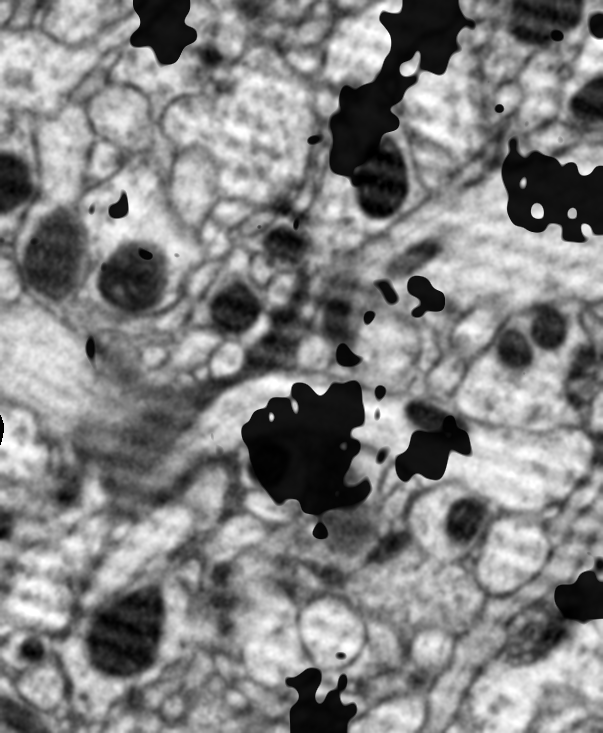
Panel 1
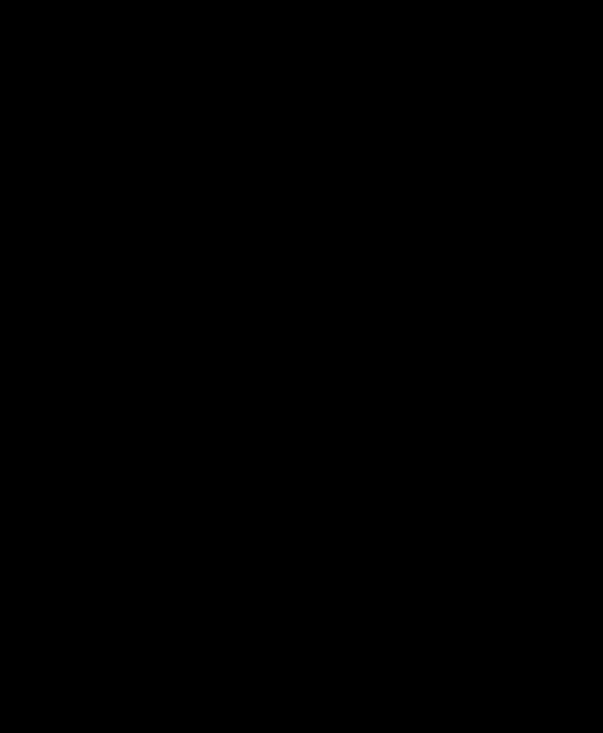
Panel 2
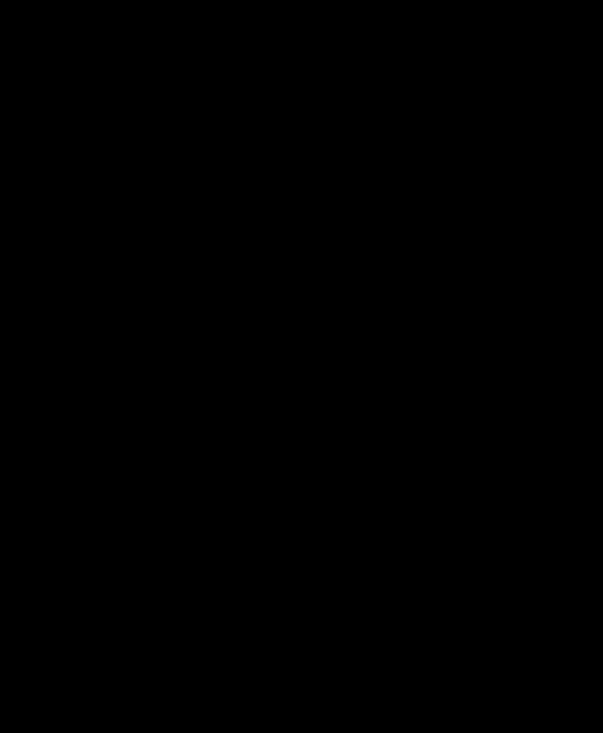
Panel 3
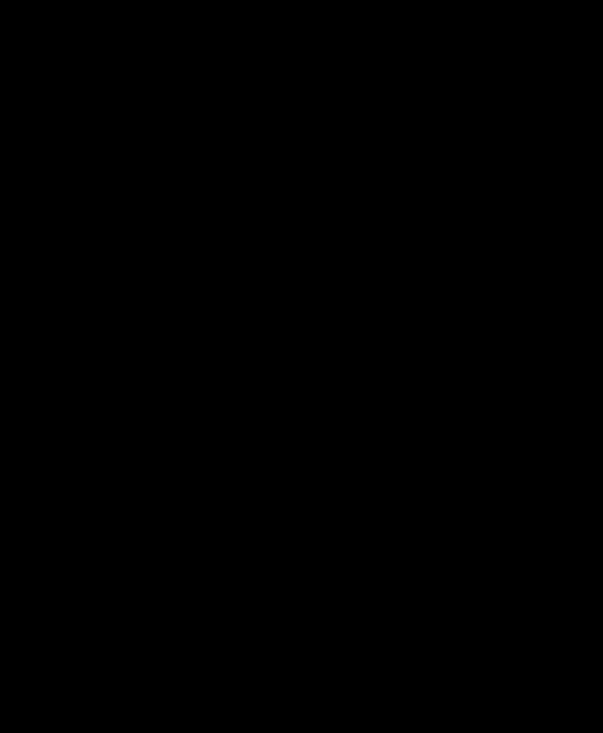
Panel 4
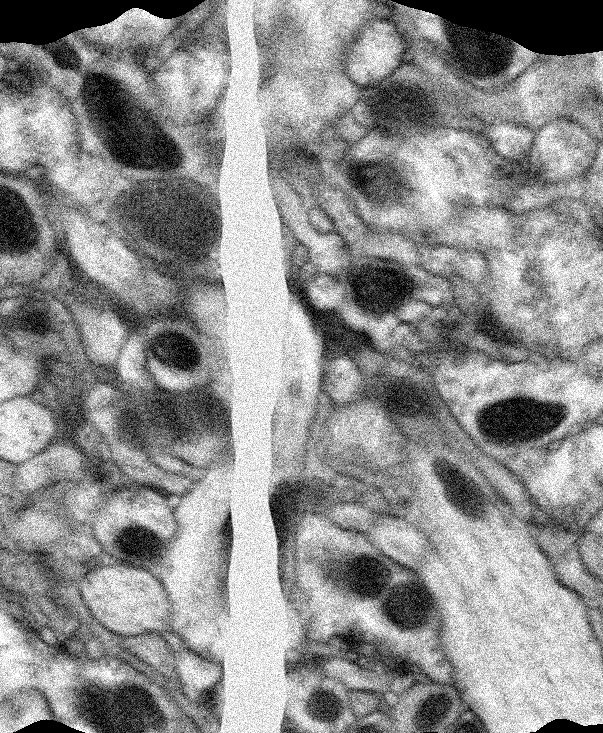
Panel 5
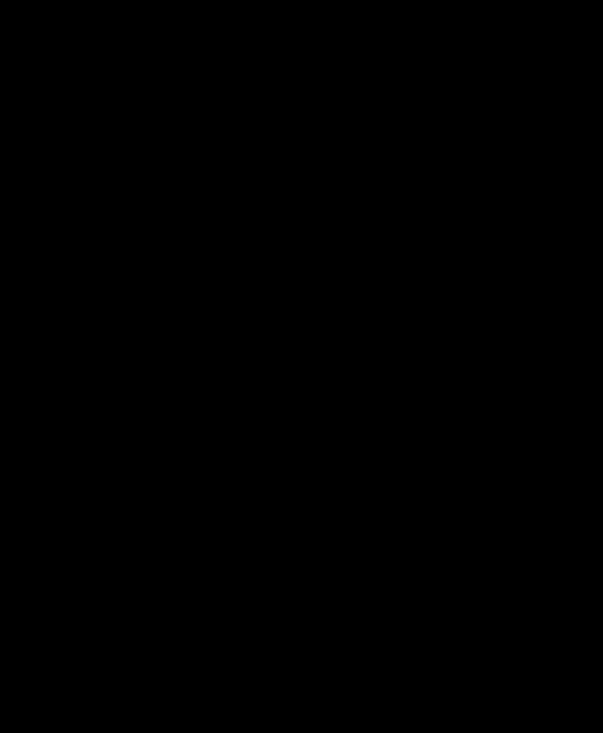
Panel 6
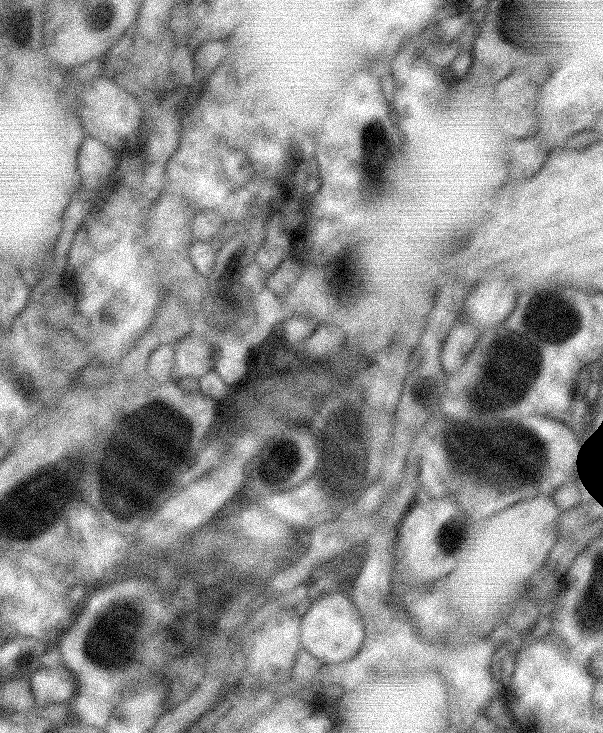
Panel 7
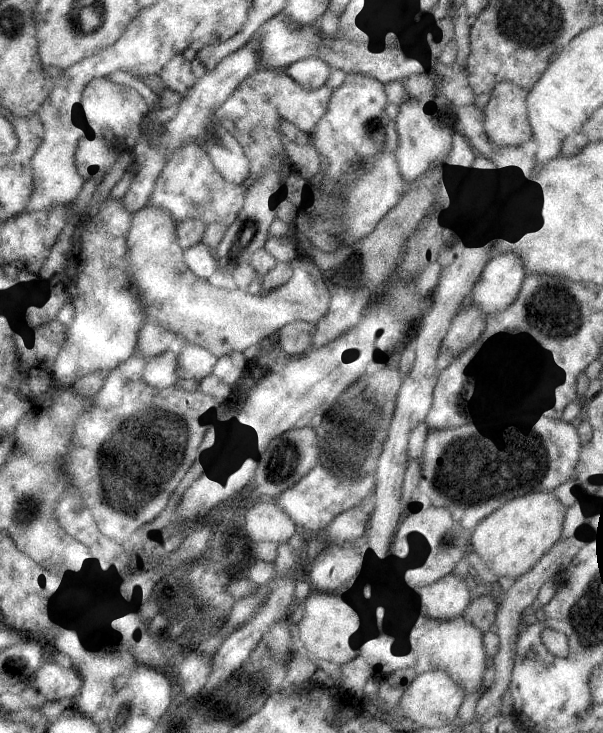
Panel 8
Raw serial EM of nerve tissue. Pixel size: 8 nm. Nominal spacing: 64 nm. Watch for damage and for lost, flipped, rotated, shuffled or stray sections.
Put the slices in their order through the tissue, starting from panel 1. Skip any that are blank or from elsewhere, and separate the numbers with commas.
1, 5, 7, 8

